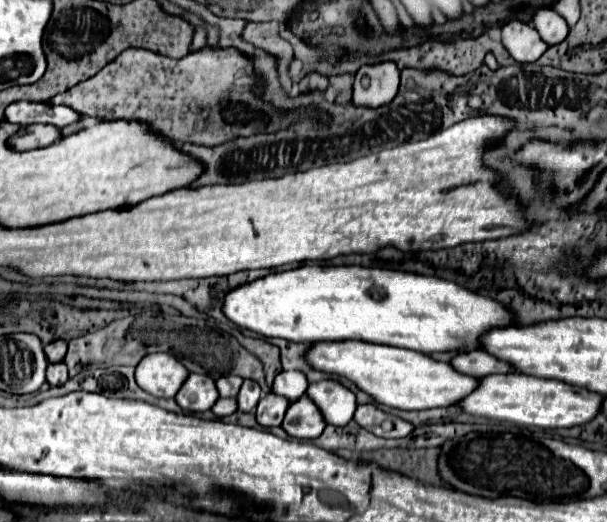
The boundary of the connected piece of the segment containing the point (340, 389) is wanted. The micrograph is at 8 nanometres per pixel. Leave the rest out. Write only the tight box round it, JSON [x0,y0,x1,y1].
[306,379,356,425]

